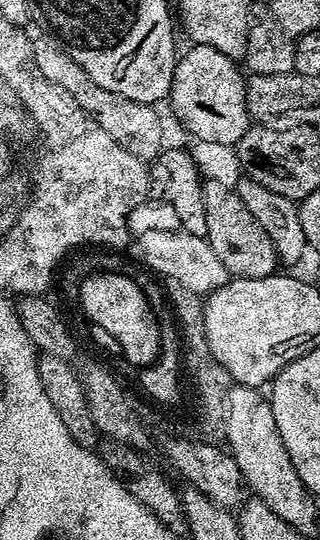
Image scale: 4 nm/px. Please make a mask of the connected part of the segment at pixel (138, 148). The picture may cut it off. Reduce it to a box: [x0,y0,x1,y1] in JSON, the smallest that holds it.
[32,35,166,162]

